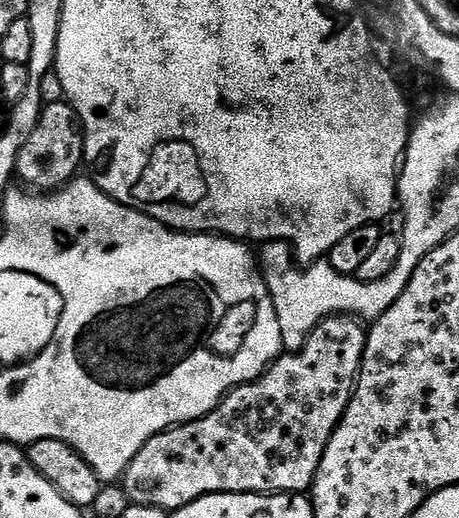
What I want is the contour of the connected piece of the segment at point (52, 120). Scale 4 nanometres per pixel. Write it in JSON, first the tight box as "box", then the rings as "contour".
{"box":[16,99,84,191],"contour":[[[59,99],[53,103],[45,104],[40,110],[40,118],[22,151],[16,160],[16,177],[24,180],[23,184],[32,191],[55,191],[68,184],[77,176],[76,173],[82,169],[84,160],[84,127],[80,124],[80,117],[76,114],[75,109],[68,104],[67,100]]]}

